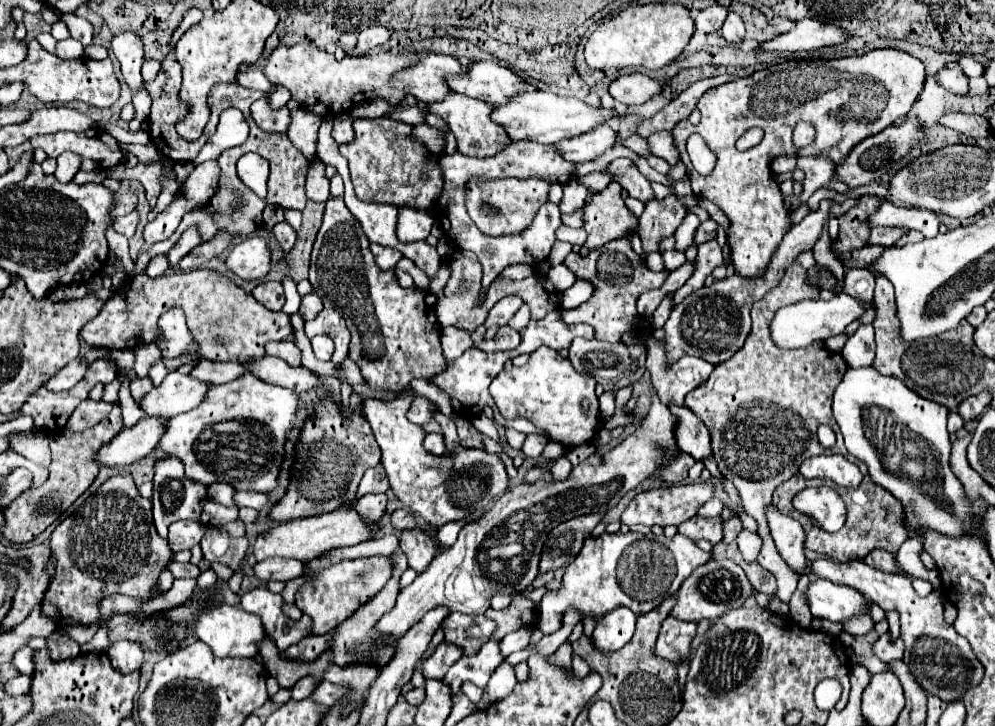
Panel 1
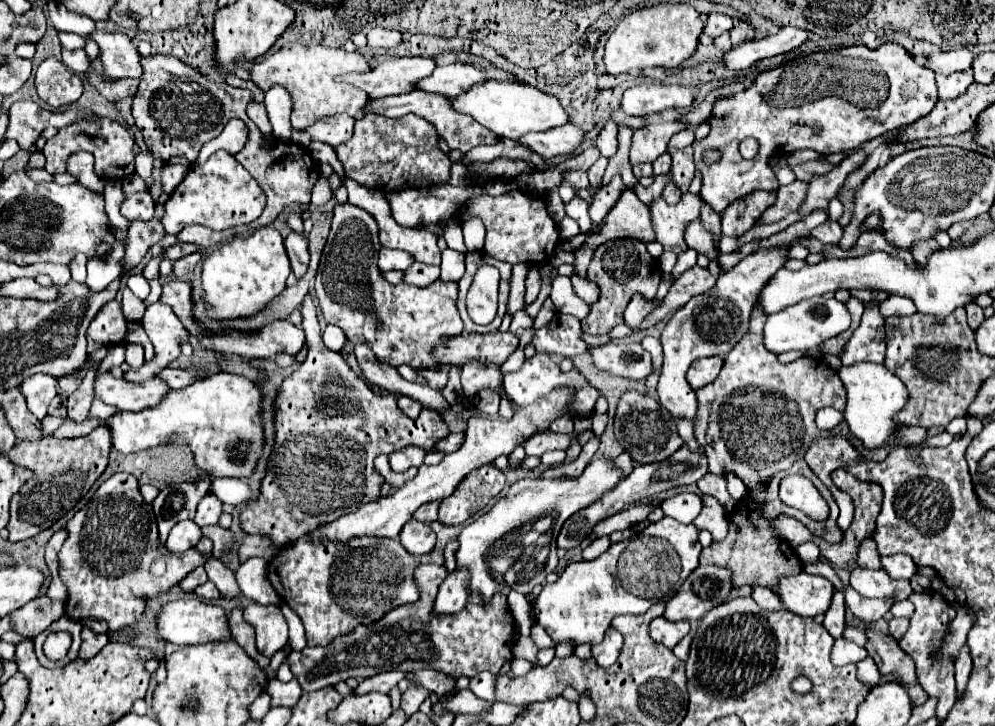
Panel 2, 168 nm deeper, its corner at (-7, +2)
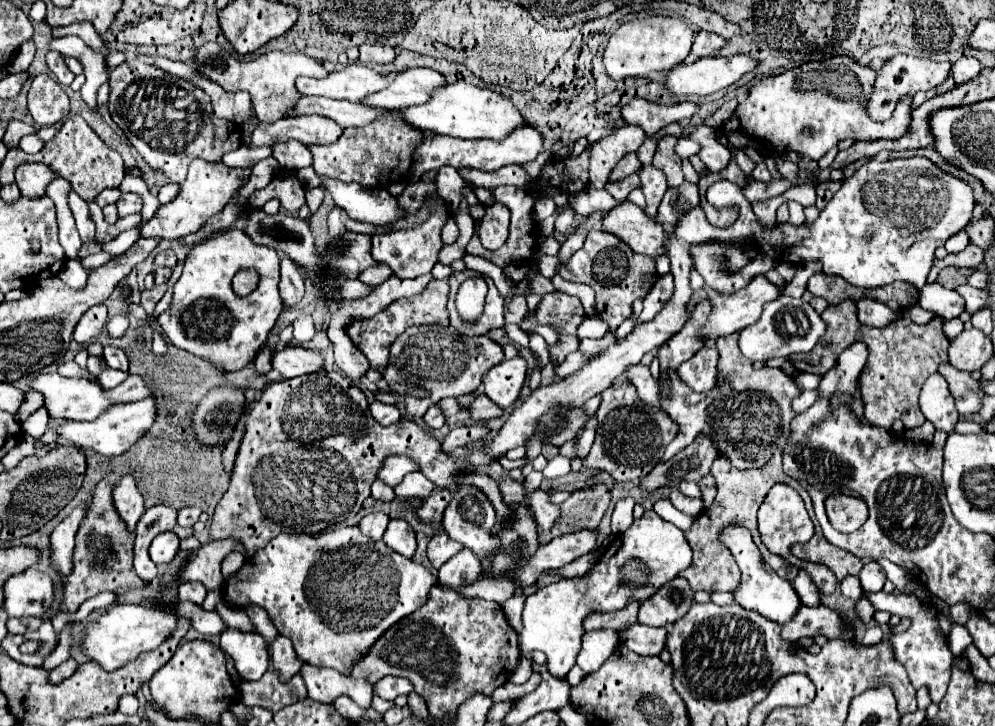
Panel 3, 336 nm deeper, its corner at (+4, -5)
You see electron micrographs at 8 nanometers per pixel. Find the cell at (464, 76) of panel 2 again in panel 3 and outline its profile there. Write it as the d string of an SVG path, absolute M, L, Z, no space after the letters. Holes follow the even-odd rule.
M408 68L396 74L390 84L360 100L364 106L382 108L382 110L400 110L408 104L422 104L428 100L428 92L432 88L440 88L444 84L444 76L432 68Z

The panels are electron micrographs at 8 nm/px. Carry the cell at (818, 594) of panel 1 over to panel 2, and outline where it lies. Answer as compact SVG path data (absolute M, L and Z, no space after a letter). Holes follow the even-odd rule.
M799 573L795 577L781 577L779 585L773 589L785 603L785 607L803 617L815 617L827 613L835 587L829 579Z

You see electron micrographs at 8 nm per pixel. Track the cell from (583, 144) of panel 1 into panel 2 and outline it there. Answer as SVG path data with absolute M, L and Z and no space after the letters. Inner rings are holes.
M563 125L563 129L549 129L547 133L529 133L521 143L537 151L545 159L559 155L571 155L587 141L587 131L575 125Z

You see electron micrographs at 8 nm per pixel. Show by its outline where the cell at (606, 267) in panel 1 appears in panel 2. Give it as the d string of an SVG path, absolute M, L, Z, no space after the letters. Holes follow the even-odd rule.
M617 239L617 241L603 243L595 251L587 275L591 281L595 281L601 287L599 299L591 305L589 315L581 321L583 331L589 335L607 335L615 325L623 323L623 311L625 311L629 299L635 293L643 293L647 299L653 299L657 295L657 287L661 281L659 261L653 259L647 253L645 243L637 241L637 239ZM605 267L613 267L613 277L609 275L609 271Z

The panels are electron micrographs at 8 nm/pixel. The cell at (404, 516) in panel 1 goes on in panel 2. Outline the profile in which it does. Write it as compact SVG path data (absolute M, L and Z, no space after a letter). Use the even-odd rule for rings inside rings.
M431 501L427 505L421 505L415 513L413 513L413 519L415 521L421 521L421 523L431 523L437 519L437 507L439 507L439 501Z

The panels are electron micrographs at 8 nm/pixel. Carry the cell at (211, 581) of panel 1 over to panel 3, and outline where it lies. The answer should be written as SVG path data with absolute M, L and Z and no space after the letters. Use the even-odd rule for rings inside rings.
M180 602L180 608L176 608L176 612L184 612L186 618L192 620L192 626L204 634L204 636L218 636L226 630L224 620L218 616L218 612L206 612L196 604L184 604Z

